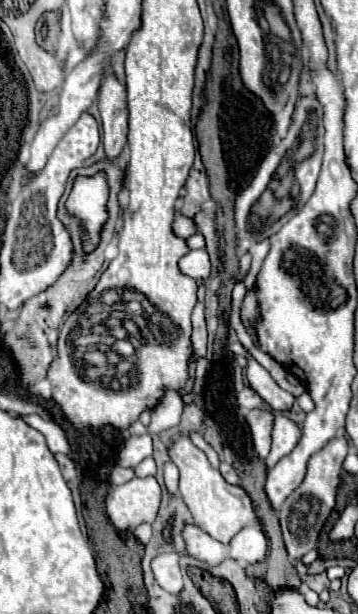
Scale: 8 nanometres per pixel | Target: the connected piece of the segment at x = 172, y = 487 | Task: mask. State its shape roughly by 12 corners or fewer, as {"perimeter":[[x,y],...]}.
{"perimeter":[[164,463],[164,483],[170,493],[178,491],[178,467]]}

